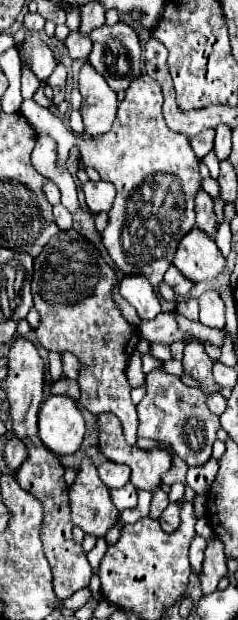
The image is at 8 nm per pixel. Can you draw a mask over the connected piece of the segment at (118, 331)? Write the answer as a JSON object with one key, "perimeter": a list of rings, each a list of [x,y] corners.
{"perimeter":[[[73,228],[71,230],[63,230],[57,236],[53,236],[45,248],[41,250],[41,254],[35,258],[35,272],[33,272],[33,302],[35,308],[41,314],[41,322],[35,328],[35,336],[37,342],[49,350],[49,352],[71,352],[75,354],[83,364],[81,368],[81,398],[79,398],[79,406],[89,410],[91,414],[99,414],[99,412],[111,412],[115,414],[125,430],[125,440],[129,444],[135,444],[137,440],[137,412],[135,412],[135,404],[131,402],[131,386],[125,378],[125,366],[127,366],[127,358],[133,354],[137,342],[139,342],[139,332],[133,330],[133,326],[121,316],[119,308],[115,306],[113,298],[111,298],[111,290],[117,284],[117,276],[115,272],[105,264],[105,260],[101,258],[99,250],[87,242],[81,234],[77,234]]]}

